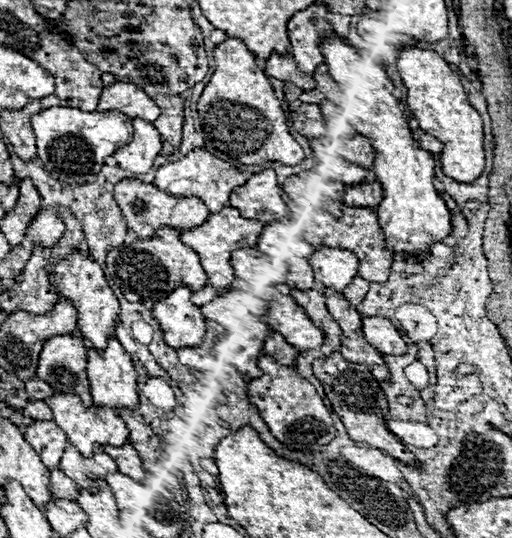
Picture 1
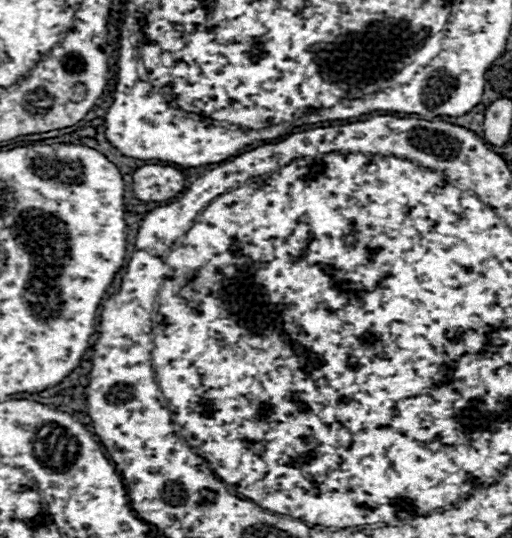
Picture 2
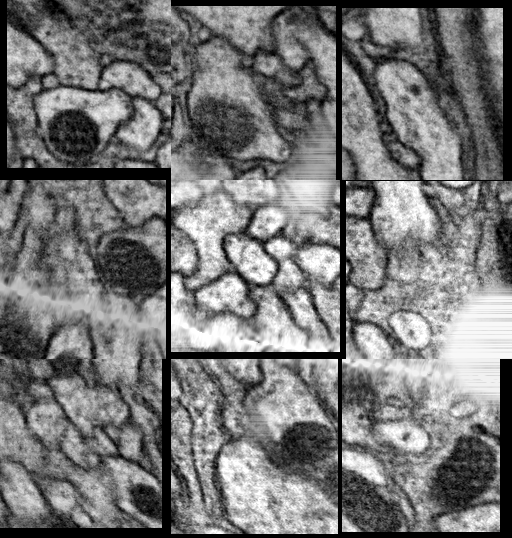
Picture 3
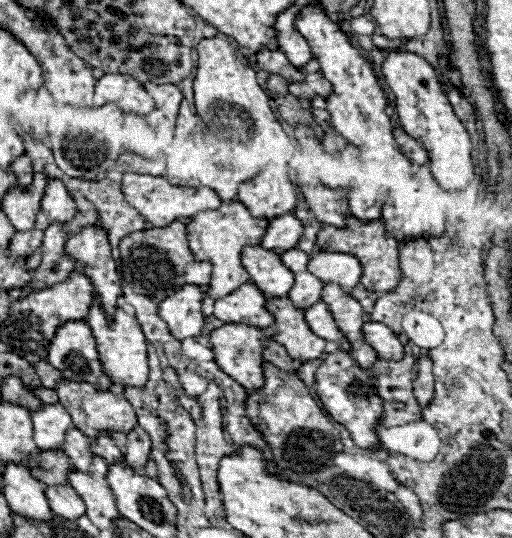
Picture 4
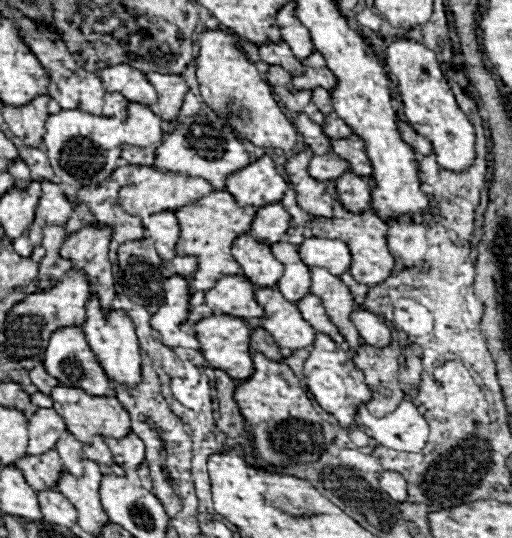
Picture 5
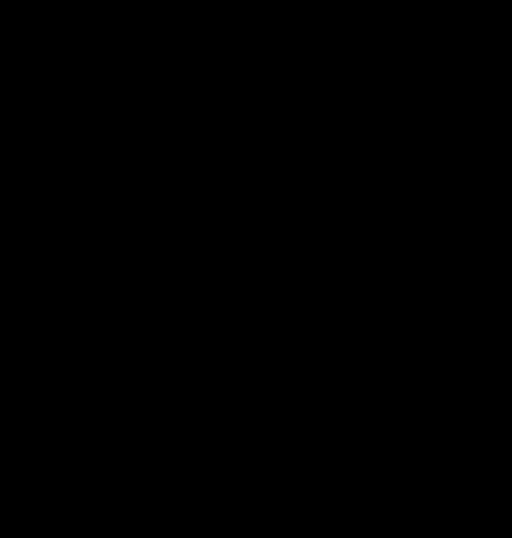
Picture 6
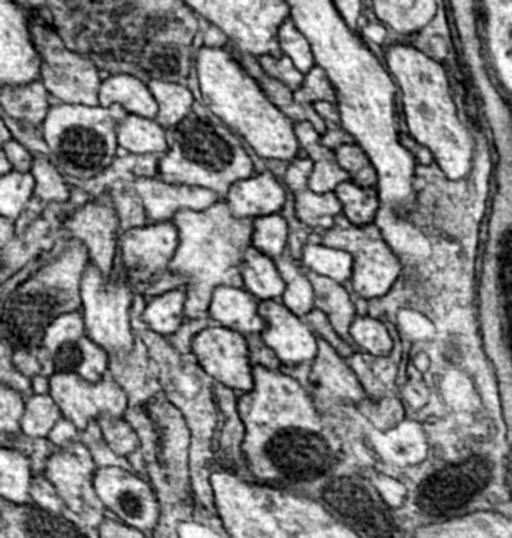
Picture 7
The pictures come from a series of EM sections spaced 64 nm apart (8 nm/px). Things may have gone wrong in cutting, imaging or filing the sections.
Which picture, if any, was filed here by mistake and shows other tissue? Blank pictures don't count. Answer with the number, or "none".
2

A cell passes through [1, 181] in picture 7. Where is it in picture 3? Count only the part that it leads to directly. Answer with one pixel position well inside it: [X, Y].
[4, 209]

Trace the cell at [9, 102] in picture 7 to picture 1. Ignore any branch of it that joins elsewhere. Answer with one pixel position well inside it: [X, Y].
[17, 123]

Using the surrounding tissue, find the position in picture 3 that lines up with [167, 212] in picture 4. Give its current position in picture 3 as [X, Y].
[147, 210]

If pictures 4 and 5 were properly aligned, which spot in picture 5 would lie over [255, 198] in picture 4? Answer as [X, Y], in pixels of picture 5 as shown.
[245, 187]

